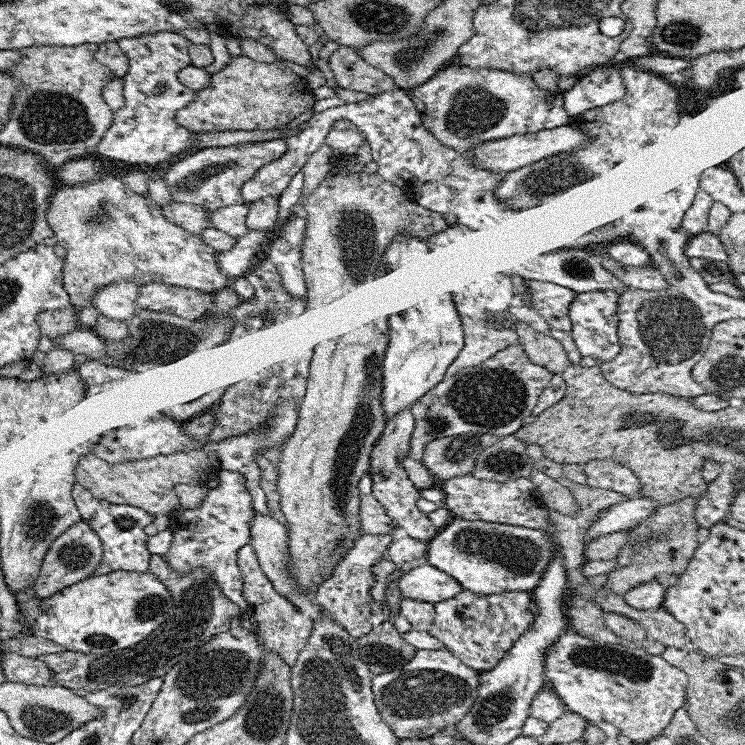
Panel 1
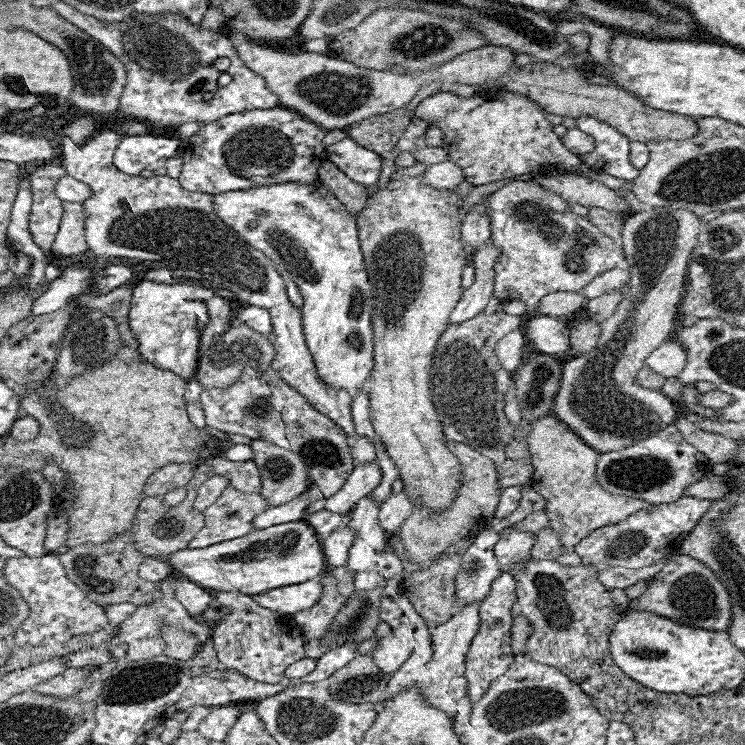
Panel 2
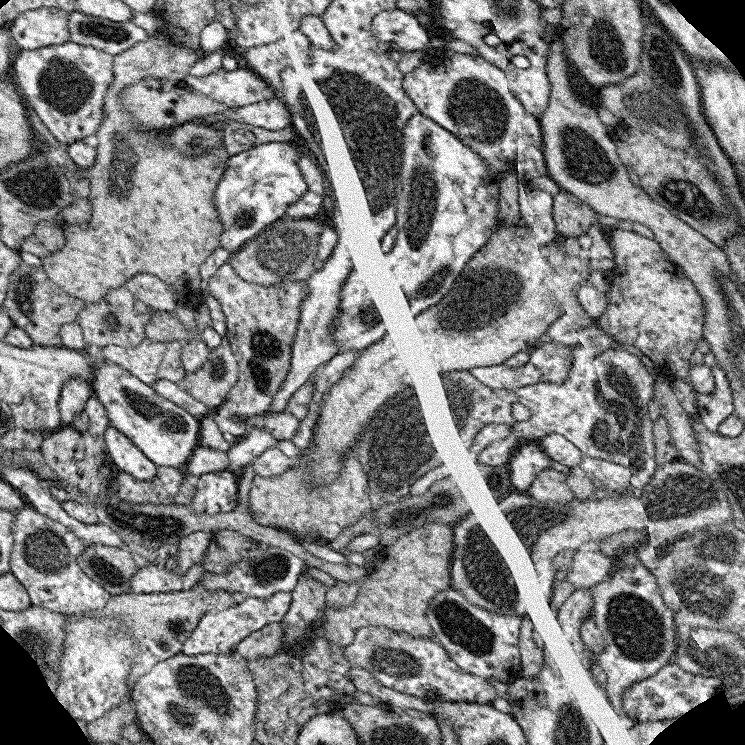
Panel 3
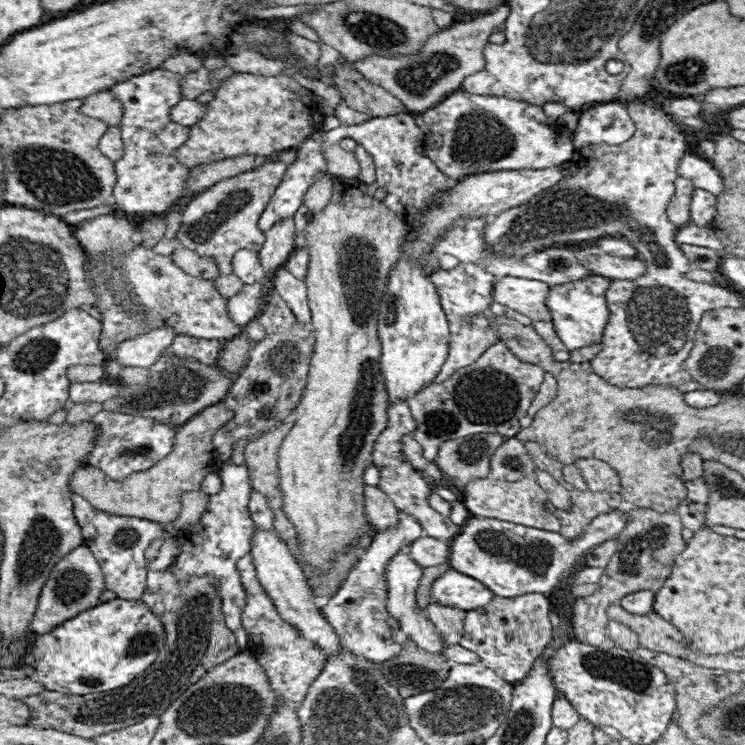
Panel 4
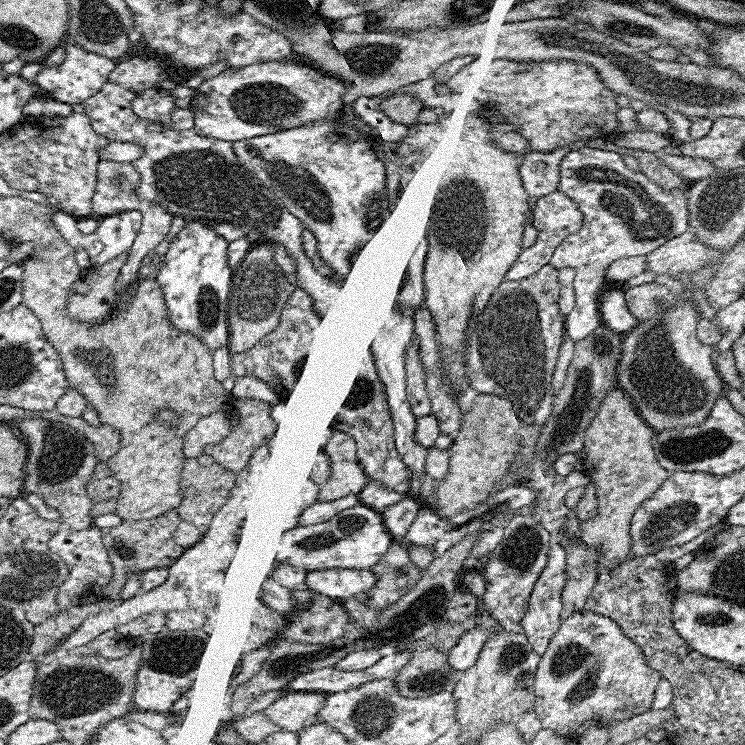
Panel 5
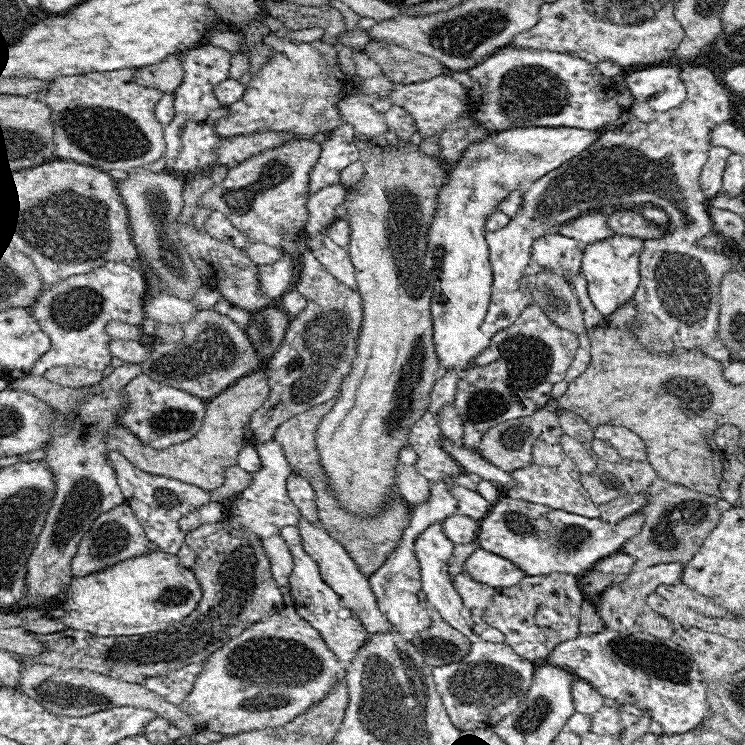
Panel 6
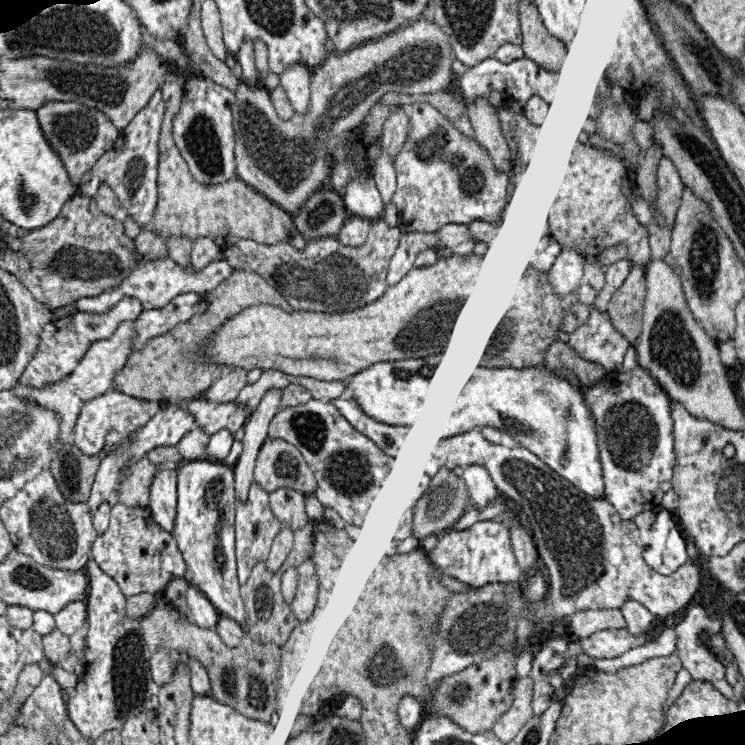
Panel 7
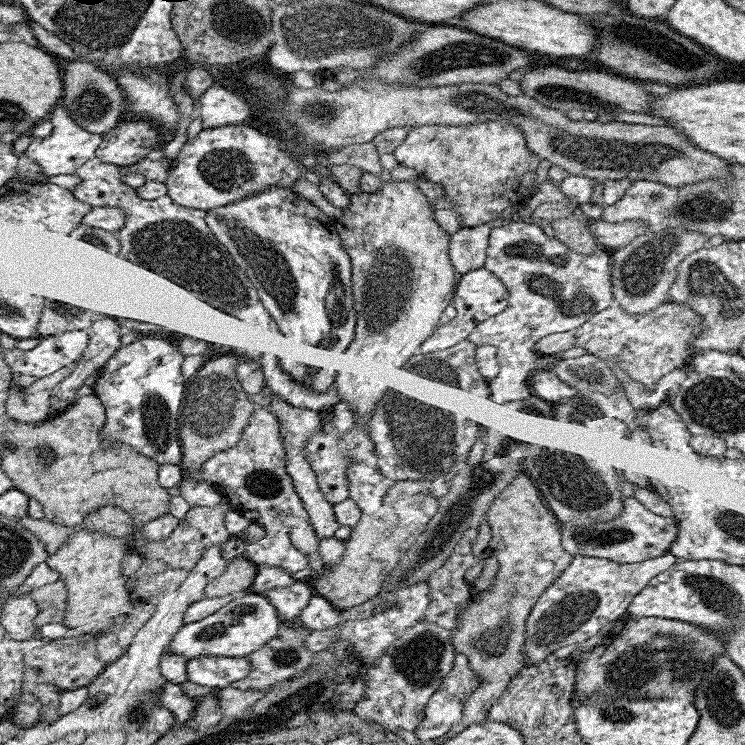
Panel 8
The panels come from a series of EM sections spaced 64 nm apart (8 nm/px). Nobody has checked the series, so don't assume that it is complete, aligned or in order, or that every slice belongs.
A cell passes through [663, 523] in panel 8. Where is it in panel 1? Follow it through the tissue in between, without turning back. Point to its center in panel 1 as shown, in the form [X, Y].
[129, 432]

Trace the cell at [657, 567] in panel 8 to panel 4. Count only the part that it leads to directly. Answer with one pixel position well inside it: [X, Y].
[120, 545]

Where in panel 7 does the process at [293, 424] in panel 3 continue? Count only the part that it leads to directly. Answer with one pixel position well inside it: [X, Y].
[256, 427]

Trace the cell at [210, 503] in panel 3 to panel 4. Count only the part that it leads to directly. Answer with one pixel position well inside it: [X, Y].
[404, 575]

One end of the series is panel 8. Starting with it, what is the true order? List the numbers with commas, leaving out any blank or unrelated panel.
8, 5, 3, 2, 7, 6, 4, 1

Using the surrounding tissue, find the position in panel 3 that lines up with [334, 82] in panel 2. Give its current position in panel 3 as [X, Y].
[587, 149]

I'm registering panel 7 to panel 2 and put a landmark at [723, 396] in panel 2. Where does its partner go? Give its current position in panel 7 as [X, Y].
[245, 31]

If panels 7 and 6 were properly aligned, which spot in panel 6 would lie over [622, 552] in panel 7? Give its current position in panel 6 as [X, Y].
[651, 128]

